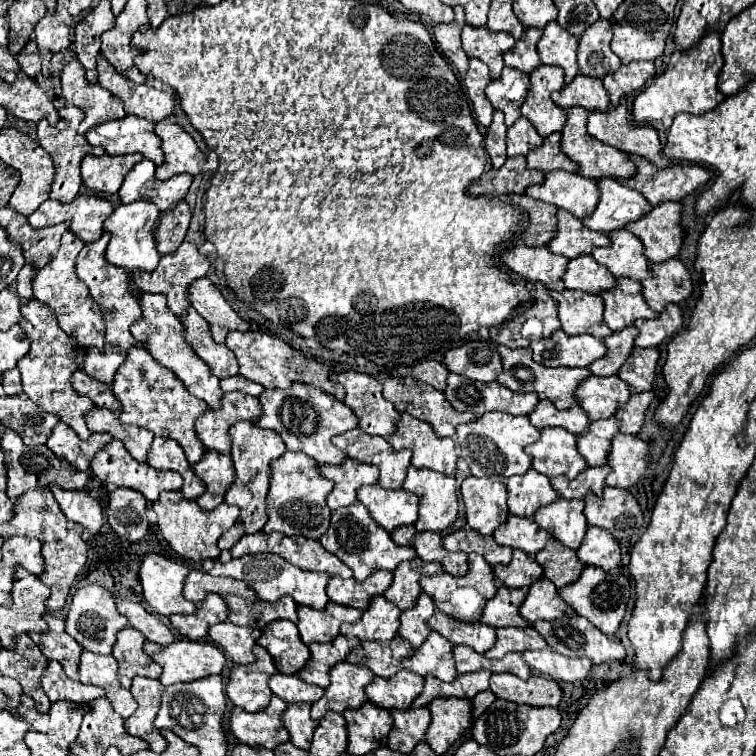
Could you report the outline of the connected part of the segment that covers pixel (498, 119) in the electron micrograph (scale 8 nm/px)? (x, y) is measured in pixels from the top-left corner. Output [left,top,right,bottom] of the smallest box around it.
[485,110,507,168]

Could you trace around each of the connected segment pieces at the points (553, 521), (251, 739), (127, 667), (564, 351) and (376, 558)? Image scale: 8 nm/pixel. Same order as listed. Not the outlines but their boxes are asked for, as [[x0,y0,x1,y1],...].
[[533,498,587,550],[229,696,289,750],[113,626,161,688],[531,330,607,368],[319,502,415,582]]

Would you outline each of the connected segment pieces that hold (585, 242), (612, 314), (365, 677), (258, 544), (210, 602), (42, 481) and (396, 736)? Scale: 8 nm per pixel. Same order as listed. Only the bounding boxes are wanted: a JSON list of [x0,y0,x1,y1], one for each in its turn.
[[547,210,607,258],[599,278,657,330],[311,662,373,720],[230,532,269,558],[169,594,227,640],[1,430,89,500],[387,708,431,752]]

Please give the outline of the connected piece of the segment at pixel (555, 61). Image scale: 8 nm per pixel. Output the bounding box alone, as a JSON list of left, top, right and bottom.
[537,22,579,82]

